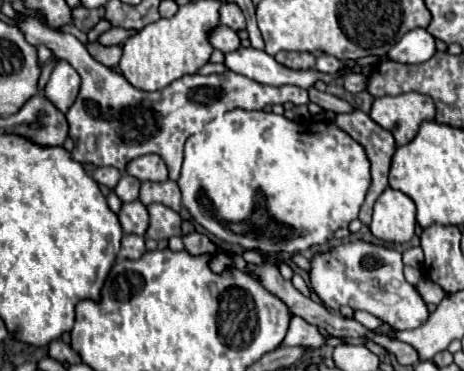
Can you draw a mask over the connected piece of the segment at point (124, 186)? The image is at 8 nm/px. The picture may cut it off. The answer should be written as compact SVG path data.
M123 174L113 192L121 198L121 202L133 202L139 196L139 184L141 182L137 178L133 178L129 174Z

